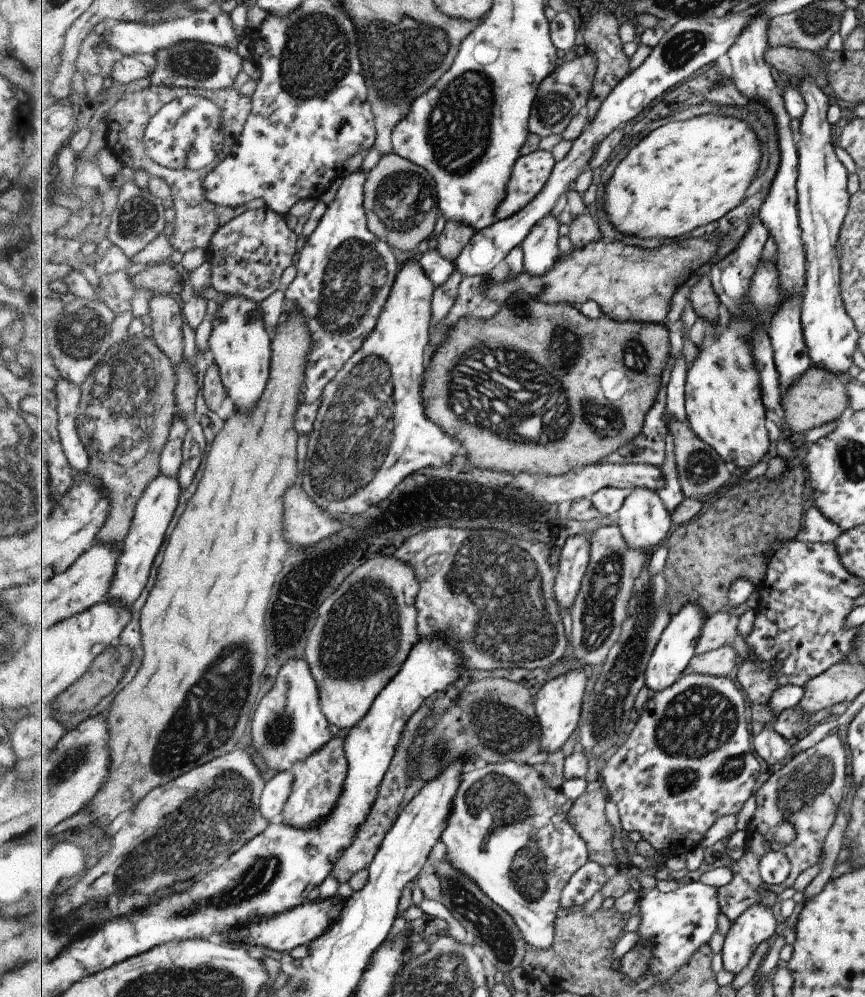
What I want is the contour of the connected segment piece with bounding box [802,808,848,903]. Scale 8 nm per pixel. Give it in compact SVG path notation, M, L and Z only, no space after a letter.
M839 808L835 813L835 820L828 830L824 842L823 842L823 859L820 860L819 873L812 881L805 887L803 892L803 903L807 902L821 891L821 888L827 884L830 879L830 874L834 870L837 854L841 848L841 842L843 841L843 832L847 827L847 813L846 808L844 811L840 811Z

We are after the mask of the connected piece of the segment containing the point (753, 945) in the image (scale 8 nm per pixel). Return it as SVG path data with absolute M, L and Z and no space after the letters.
M765 904L751 906L732 924L724 940L722 960L724 969L734 977L749 966L757 948L763 942L773 941L777 932L777 918L773 908Z

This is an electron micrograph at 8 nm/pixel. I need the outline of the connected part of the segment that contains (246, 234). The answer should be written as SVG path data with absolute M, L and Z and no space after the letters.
M264 208L256 211L247 211L236 216L230 223L214 232L208 244L207 261L212 263L212 286L217 292L224 295L243 295L246 299L262 303L267 297L274 295L282 287L282 277L287 268L295 262L299 238L289 226L286 218L273 209Z

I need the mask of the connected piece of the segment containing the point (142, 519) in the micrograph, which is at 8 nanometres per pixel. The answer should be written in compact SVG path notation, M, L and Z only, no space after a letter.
M160 473L157 479L147 487L145 494L139 501L137 511L126 539L122 545L122 555L118 560L118 571L110 588L109 599L117 599L122 605L133 606L139 598L139 594L145 590L151 568L155 564L157 554L161 552L161 546L167 538L167 528L171 526L171 520L175 516L175 510L179 506L182 485L178 477Z

